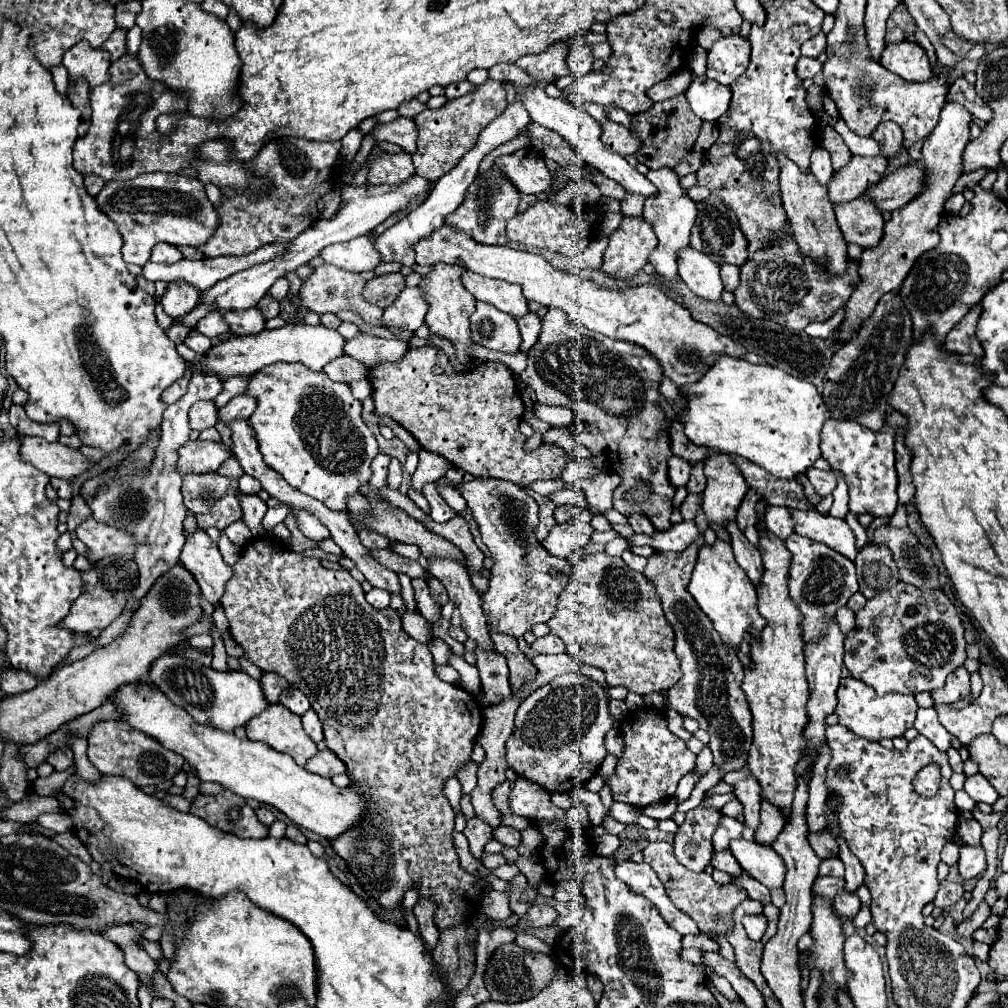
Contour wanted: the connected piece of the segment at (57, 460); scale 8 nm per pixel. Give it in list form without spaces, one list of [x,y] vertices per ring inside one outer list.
[[[17,434],[17,440],[21,460],[33,464],[37,470],[49,476],[69,480],[91,468],[91,464],[77,450],[67,448],[59,442],[49,444],[37,436],[25,436],[25,434]]]

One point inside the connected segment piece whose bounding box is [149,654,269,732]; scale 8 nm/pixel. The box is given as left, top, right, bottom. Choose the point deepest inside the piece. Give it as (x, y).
(226, 700)

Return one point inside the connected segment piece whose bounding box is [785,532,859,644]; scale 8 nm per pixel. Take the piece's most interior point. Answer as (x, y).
(821, 580)

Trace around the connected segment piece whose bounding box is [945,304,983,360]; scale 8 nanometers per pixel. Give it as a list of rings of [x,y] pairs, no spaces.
[[[973,306],[969,314],[947,334],[945,350],[953,354],[973,354],[977,360],[983,358],[983,348],[975,336],[975,326],[981,316],[981,306]]]

